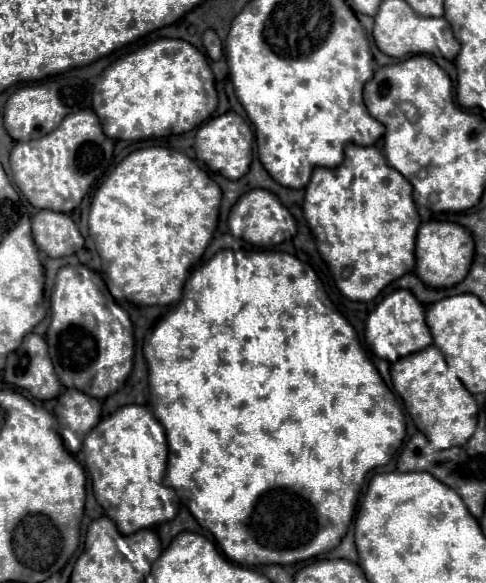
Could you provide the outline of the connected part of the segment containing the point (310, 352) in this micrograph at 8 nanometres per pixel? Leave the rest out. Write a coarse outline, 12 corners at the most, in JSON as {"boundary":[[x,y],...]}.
{"boundary":[[220,250],[144,336],[240,566],[334,550],[404,414],[317,274]]}

